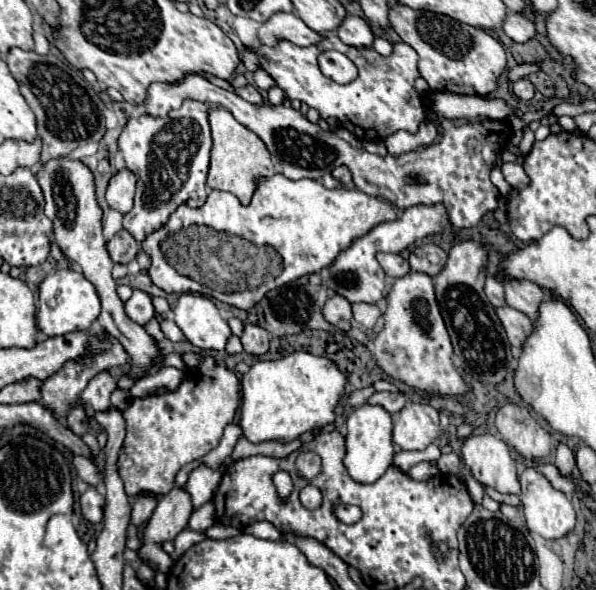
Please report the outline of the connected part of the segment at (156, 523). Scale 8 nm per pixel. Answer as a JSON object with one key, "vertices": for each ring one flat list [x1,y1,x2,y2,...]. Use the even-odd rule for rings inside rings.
{"vertices":[[172,489,166,495,158,497,158,505,144,527,142,545,138,555,142,561,154,563,165,574,170,571,174,561,162,549,164,541,174,541,174,537,186,529,188,517,192,511,190,495,184,489]]}

